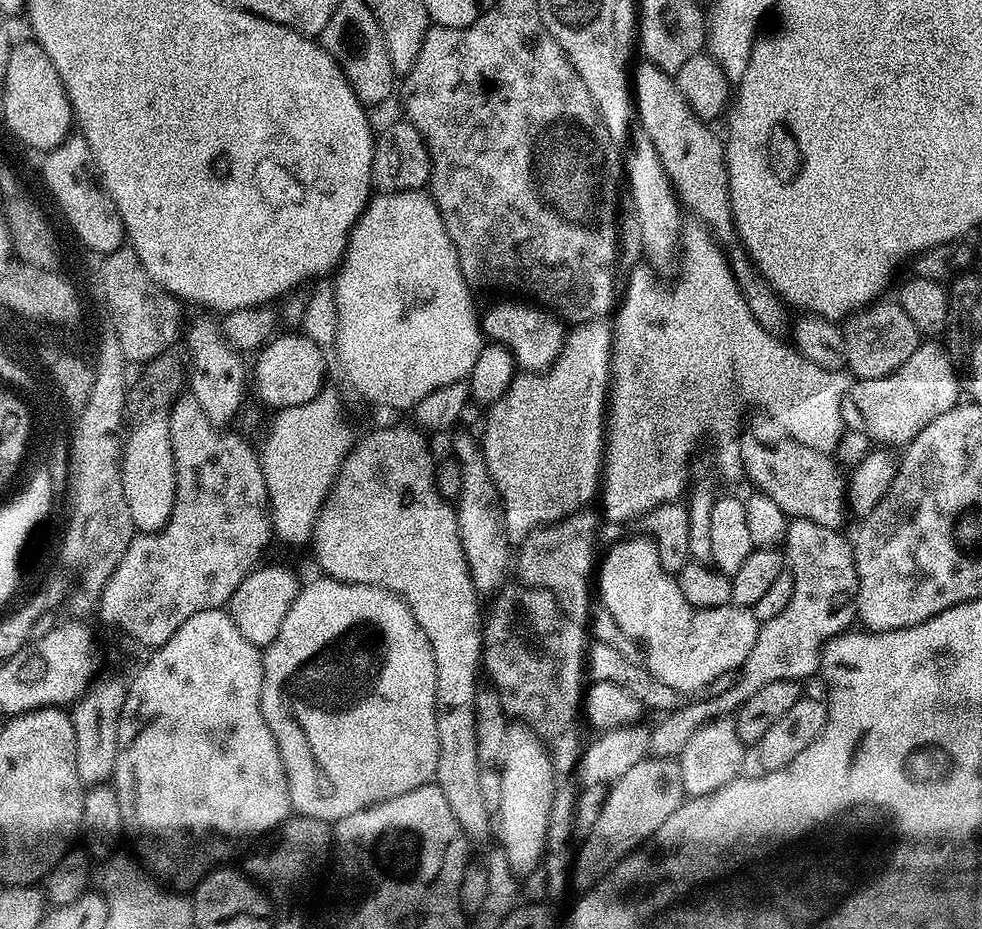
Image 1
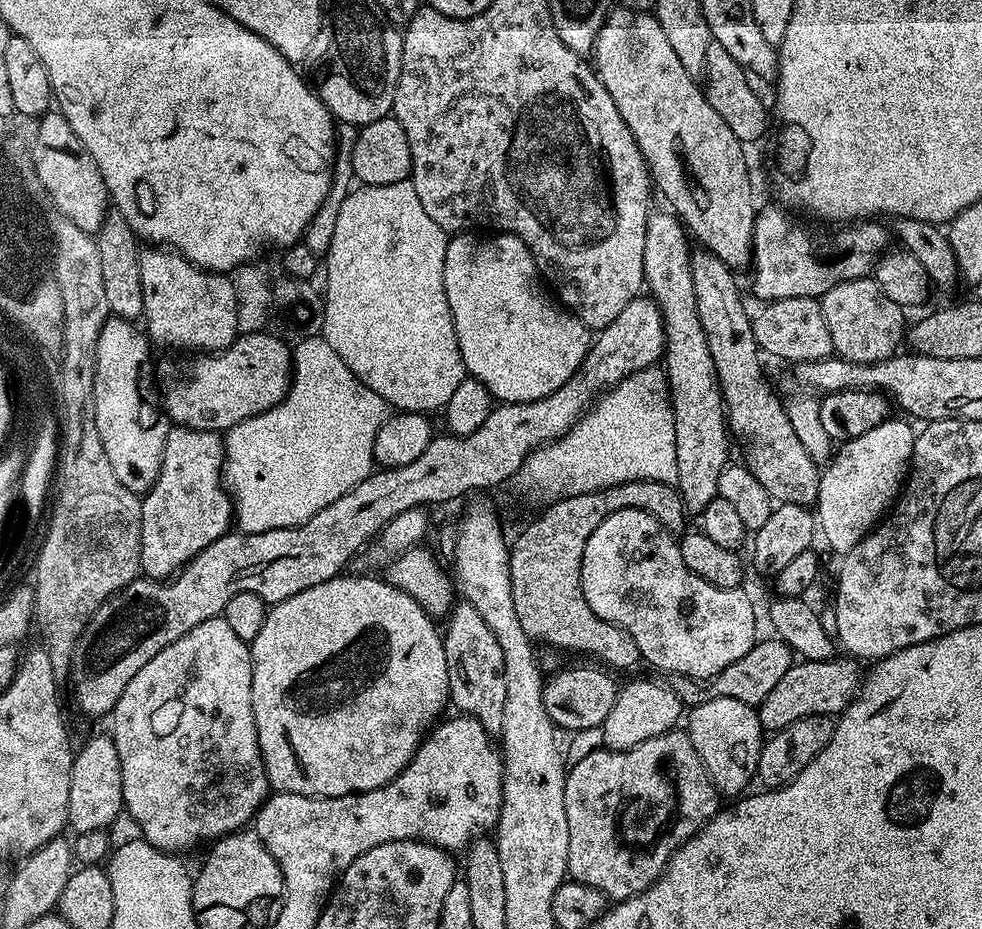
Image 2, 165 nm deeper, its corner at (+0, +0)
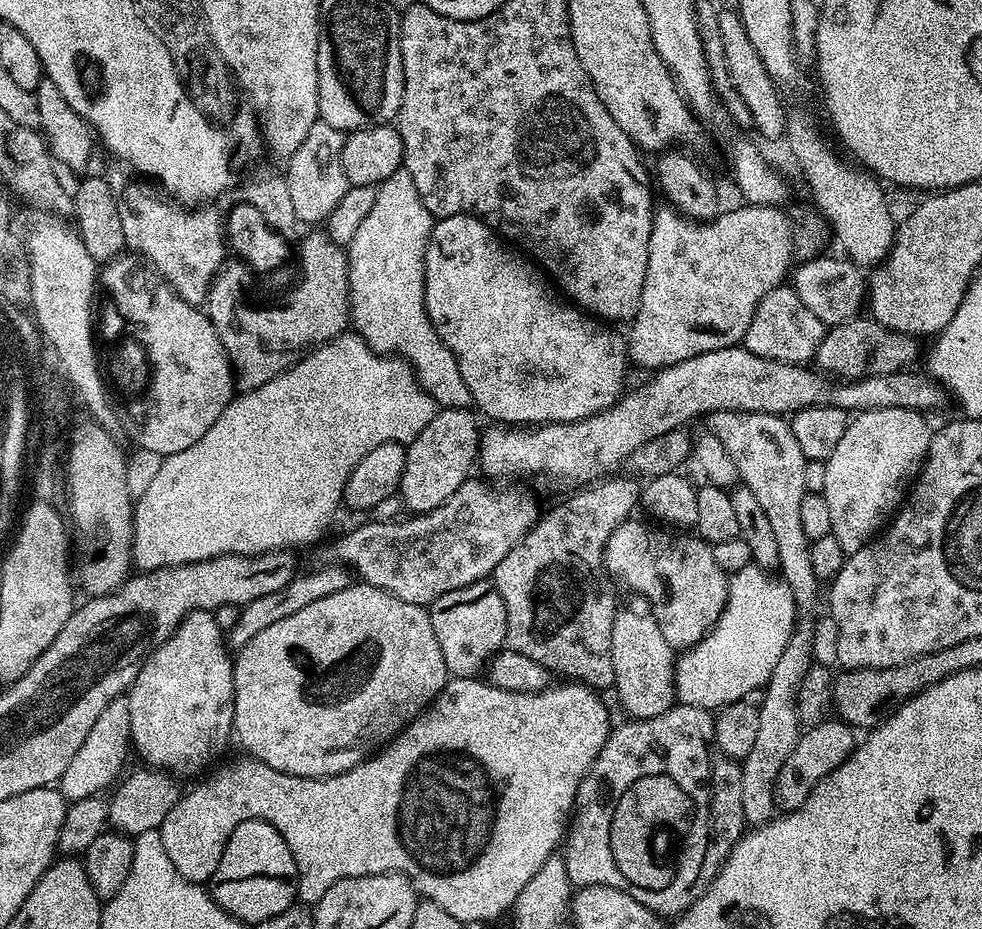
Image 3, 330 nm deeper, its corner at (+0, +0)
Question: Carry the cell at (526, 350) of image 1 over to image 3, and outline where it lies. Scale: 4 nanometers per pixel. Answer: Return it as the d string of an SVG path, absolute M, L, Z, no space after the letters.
M445 216L437 219L432 225L424 263L424 301L428 307L428 317L432 319L432 325L435 326L437 334L444 339L446 346L454 354L458 362L458 370L462 374L462 382L466 382L468 387L471 403L481 413L484 411L490 419L505 420L506 423L512 424L508 426L528 426L531 425L528 424L531 420L538 420L536 422L584 420L589 416L589 408L596 406L596 395L602 389L602 378L608 368L617 367L618 361L613 356L616 348L612 345L612 336L604 329L607 327L599 319L593 318L589 313L571 303L560 304L561 293L553 287L549 277L527 255L521 254L515 247L512 249L507 246L512 247L489 228L479 216Z

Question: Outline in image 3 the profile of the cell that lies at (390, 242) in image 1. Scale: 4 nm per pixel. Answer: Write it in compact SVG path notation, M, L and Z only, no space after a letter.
M403 166L378 185L370 212L358 223L352 240L346 245L347 311L350 313L350 324L355 335L360 336L377 354L395 353L397 357L403 358L427 399L436 401L440 406L464 406L470 400L468 387L466 382L462 382L462 374L458 370L454 354L432 325L424 301L424 263L433 223L430 210L426 210L426 206L422 206L422 198L418 198L414 178L410 178Z

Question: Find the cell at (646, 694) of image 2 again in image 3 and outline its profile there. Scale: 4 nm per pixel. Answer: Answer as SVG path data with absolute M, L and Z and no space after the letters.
M624 609L617 611L611 631L611 661L615 672L614 693L629 719L657 717L675 703L676 654L649 613Z

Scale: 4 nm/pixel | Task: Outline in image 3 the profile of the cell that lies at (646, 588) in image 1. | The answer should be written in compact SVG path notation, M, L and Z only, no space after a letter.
M636 519L621 521L609 533L603 544L603 567L608 567L622 587L648 600L650 615L673 650L691 650L720 621L728 602L729 577L714 562L711 547L699 535L665 530Z

